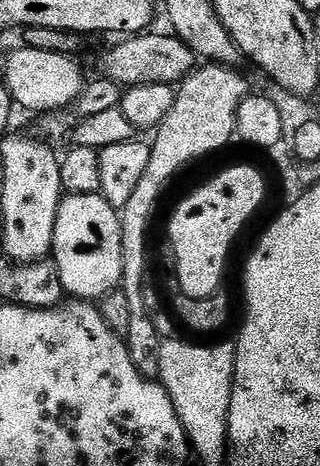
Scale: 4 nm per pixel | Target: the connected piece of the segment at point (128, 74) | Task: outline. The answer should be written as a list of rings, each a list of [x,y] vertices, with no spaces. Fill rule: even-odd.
[[[141,33],[121,38],[100,59],[99,74],[105,79],[114,81],[121,89],[141,87],[142,85],[179,85],[187,75],[198,66],[196,54],[171,33],[152,35]]]

